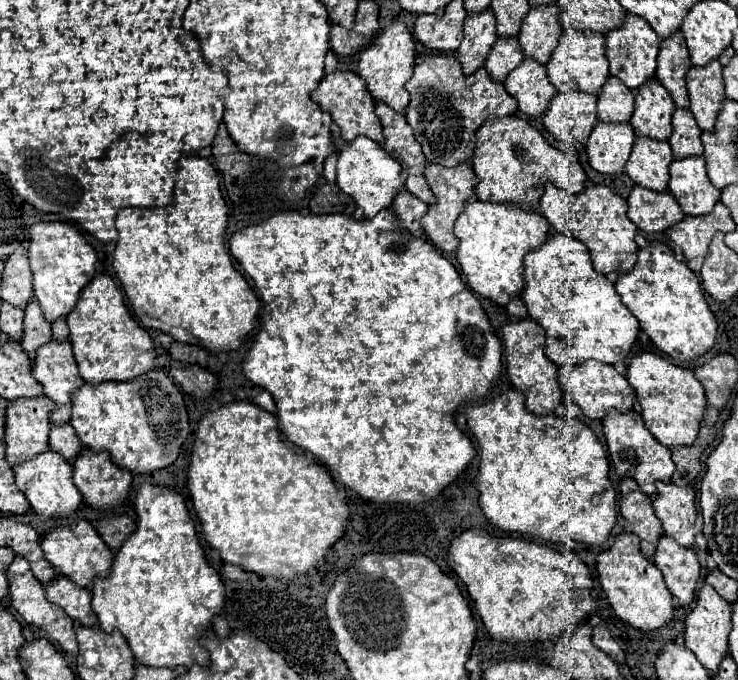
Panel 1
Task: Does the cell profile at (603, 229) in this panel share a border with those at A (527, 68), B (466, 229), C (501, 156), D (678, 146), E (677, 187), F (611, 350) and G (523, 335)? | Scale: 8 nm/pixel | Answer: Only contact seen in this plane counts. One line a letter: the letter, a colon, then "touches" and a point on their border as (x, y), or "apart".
A: apart
B: touches (545, 218)
C: touches (557, 186)
D: apart
E: apart
F: touches (586, 247)
G: apart

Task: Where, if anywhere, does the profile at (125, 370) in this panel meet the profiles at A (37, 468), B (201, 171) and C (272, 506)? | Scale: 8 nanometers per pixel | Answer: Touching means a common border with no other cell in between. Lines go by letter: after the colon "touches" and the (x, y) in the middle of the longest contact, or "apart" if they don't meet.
A: apart
B: touches (128, 305)
C: apart

